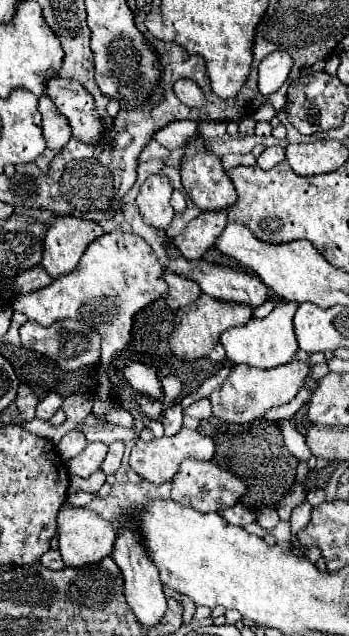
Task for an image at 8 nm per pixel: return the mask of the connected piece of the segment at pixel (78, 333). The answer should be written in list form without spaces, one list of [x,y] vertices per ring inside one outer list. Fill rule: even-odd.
[[[57,320],[49,328],[39,326],[37,322],[27,322],[19,328],[19,334],[21,334],[23,348],[39,352],[39,354],[49,356],[49,358],[59,358],[61,370],[73,372],[73,370],[83,368],[83,366],[97,366],[99,364],[101,334],[95,328],[91,328],[79,320]]]

